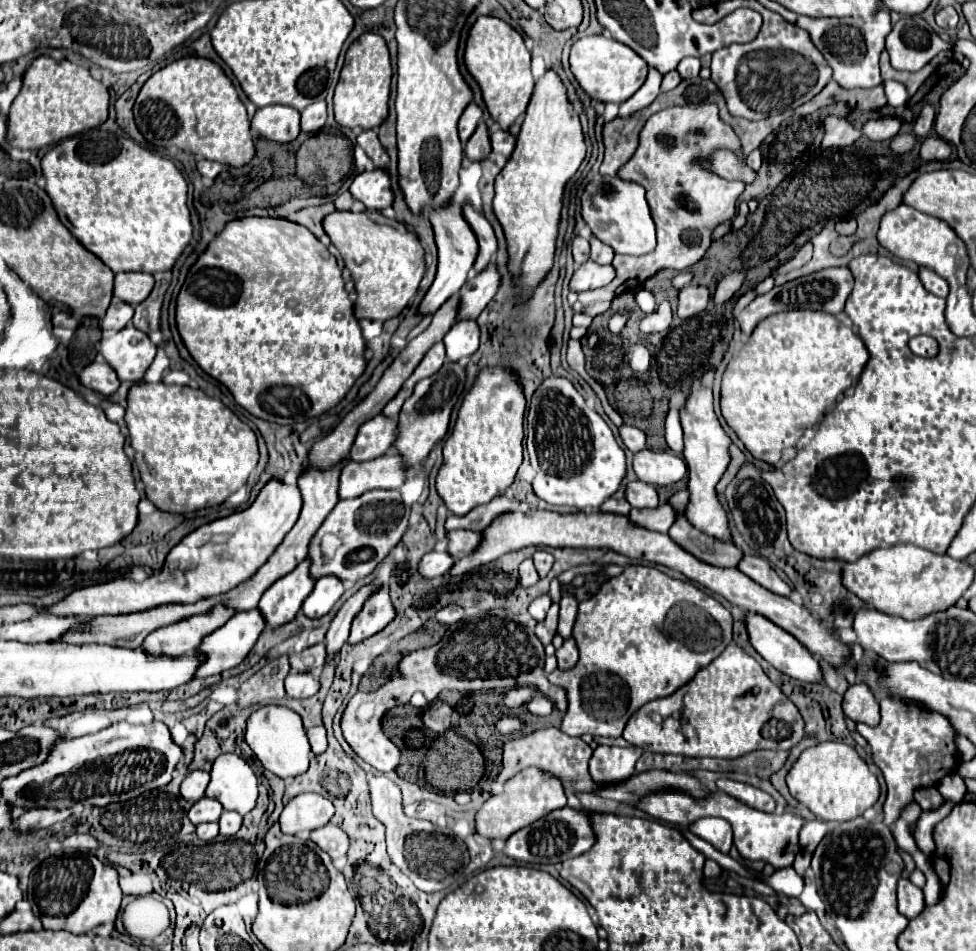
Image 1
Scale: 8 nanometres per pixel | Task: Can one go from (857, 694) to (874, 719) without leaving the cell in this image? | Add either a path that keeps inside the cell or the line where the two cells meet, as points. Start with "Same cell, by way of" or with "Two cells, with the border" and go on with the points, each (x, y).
Same cell, by way of (872, 703)

